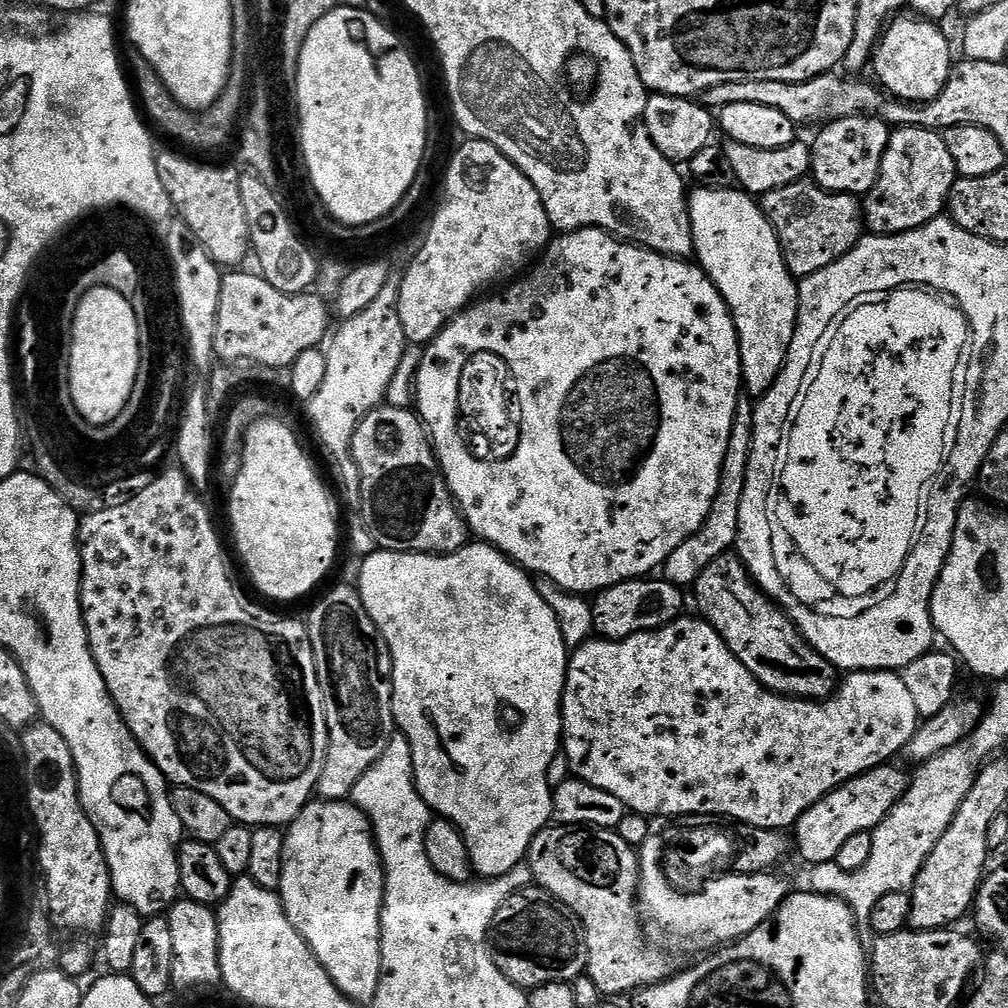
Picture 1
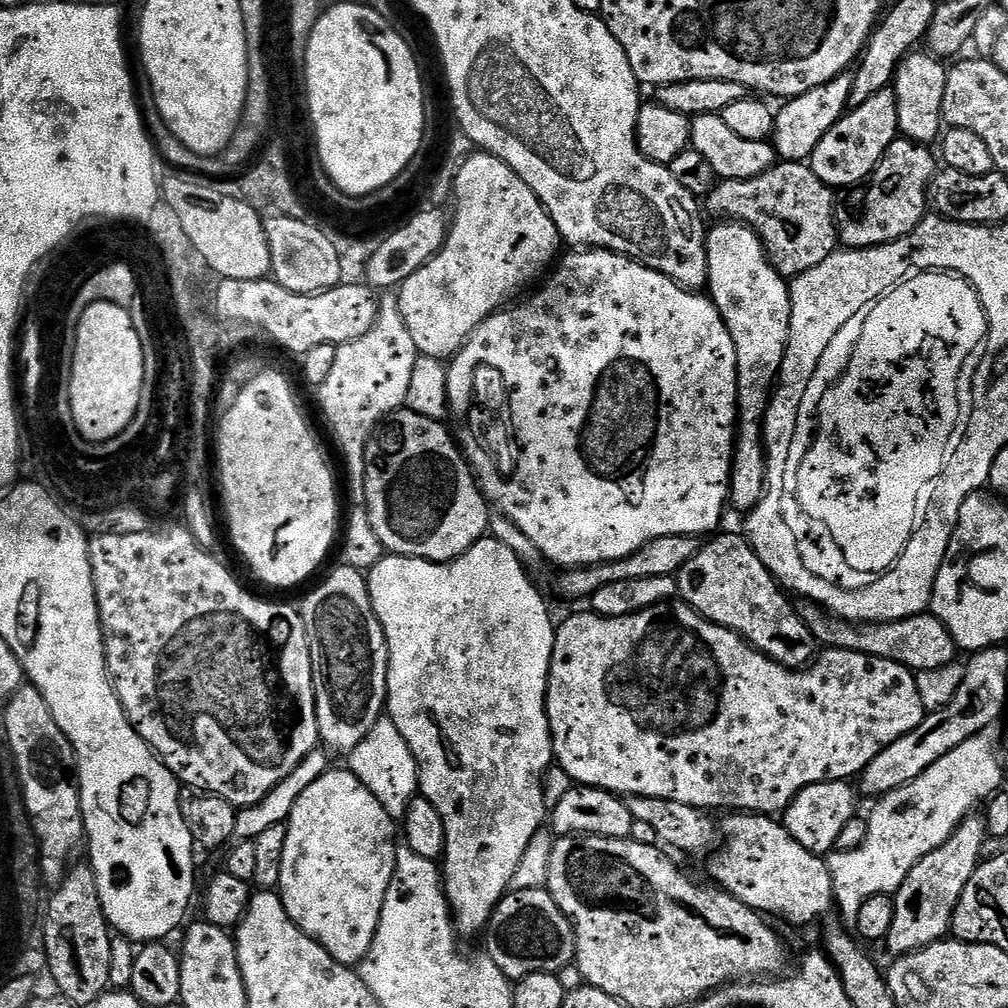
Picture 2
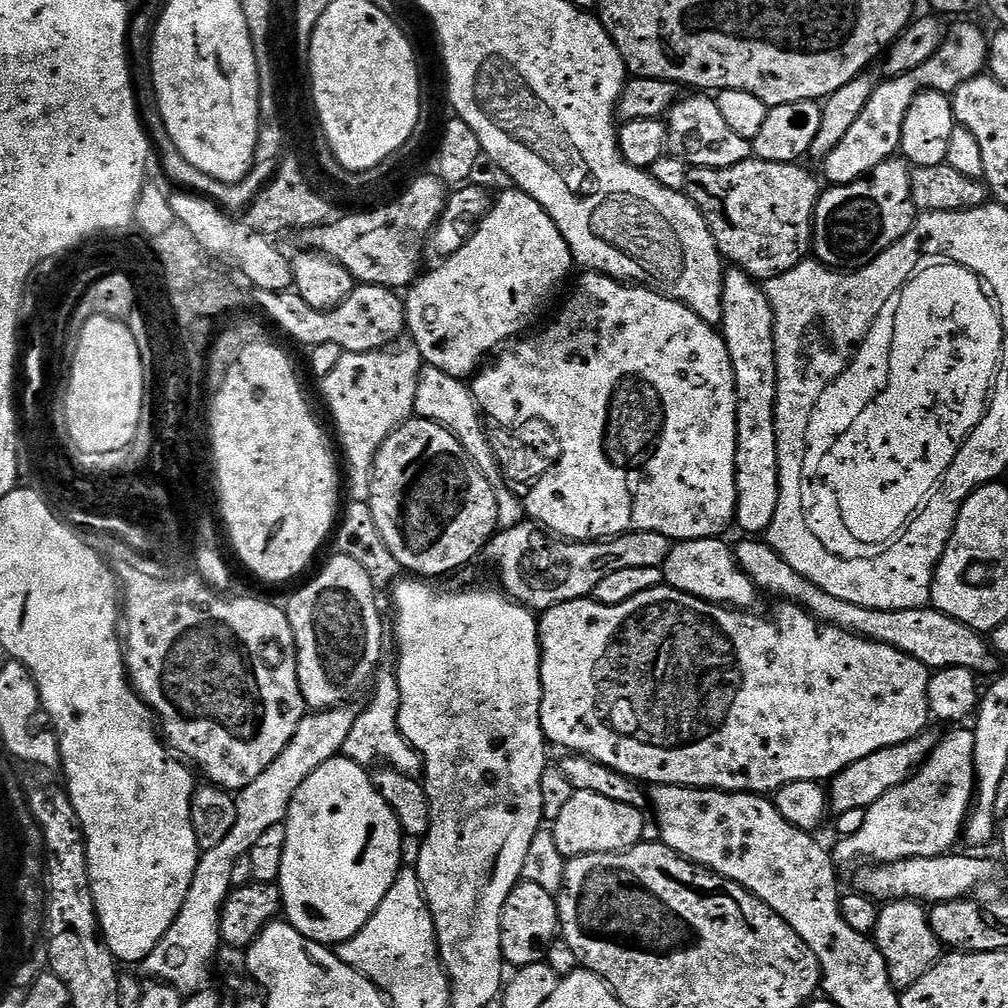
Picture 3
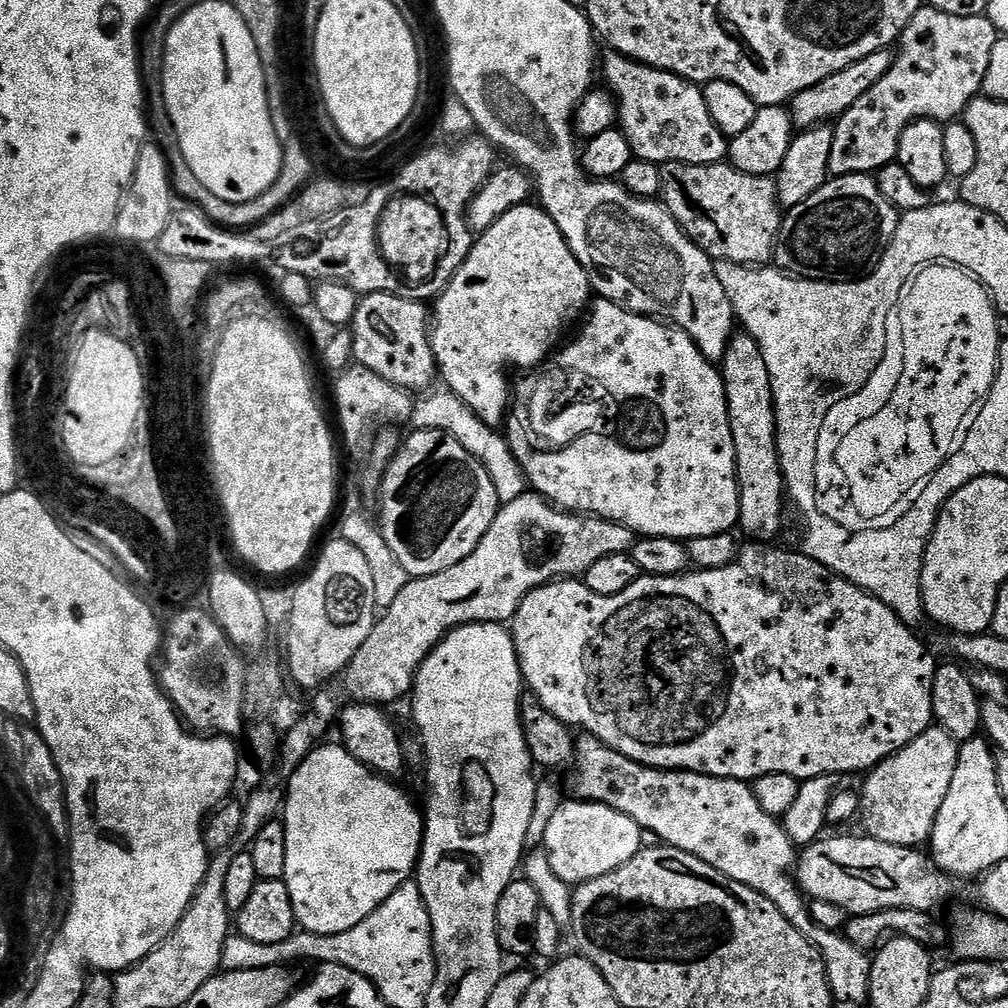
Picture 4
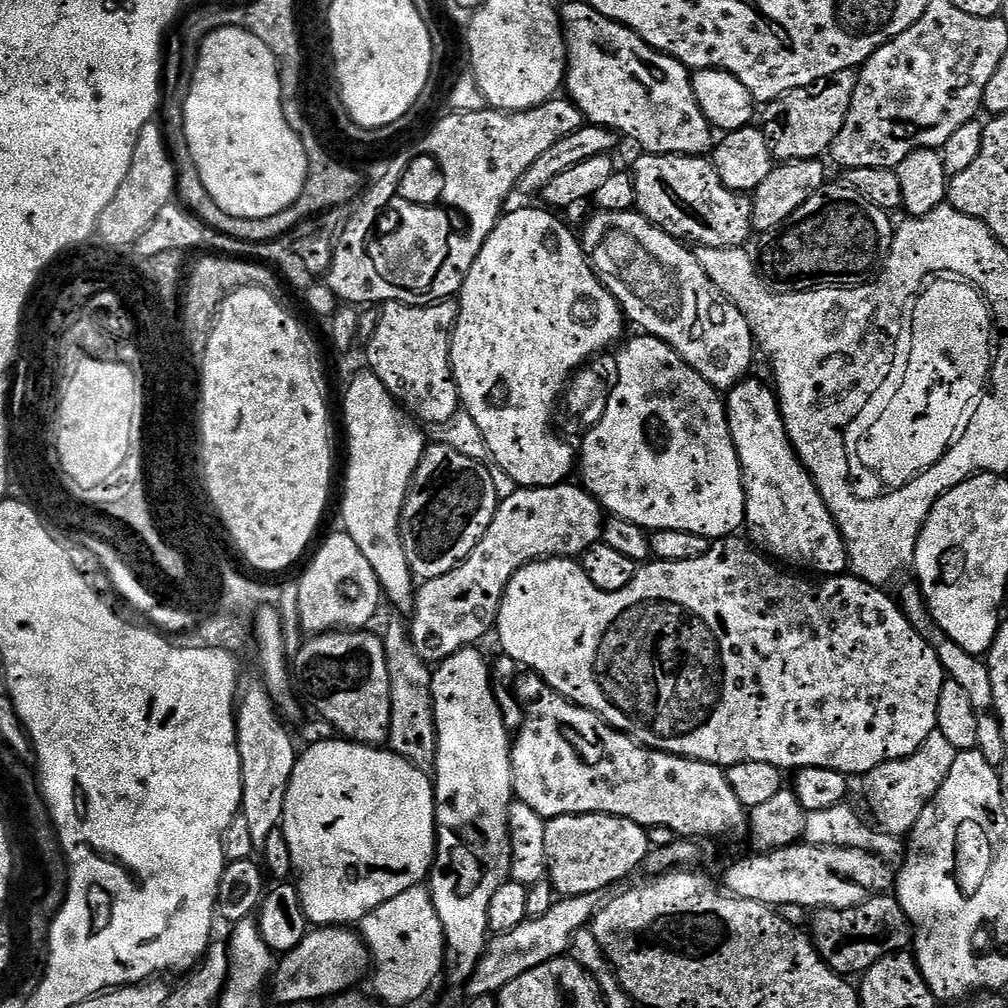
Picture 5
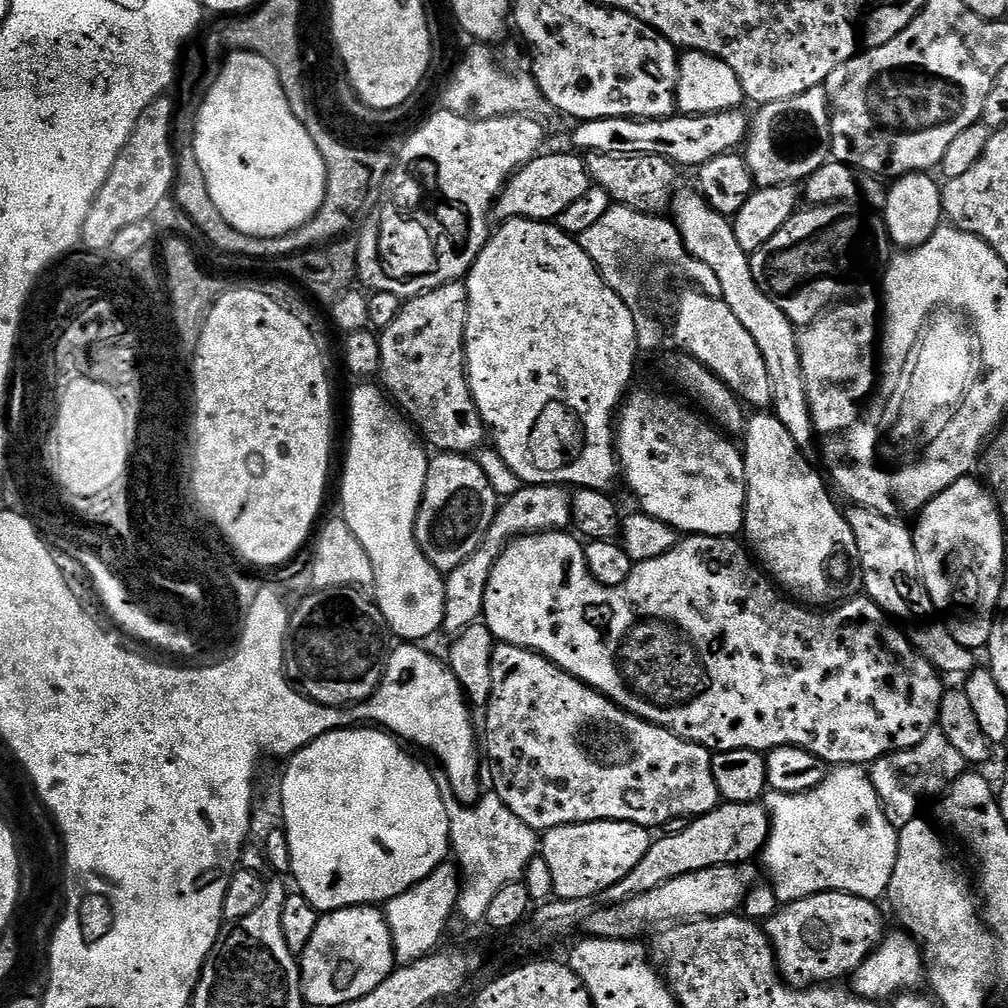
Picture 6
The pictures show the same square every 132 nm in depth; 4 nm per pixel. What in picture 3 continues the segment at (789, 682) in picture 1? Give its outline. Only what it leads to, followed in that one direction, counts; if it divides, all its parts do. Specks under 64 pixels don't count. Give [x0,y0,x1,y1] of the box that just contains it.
[662,536,762,610]

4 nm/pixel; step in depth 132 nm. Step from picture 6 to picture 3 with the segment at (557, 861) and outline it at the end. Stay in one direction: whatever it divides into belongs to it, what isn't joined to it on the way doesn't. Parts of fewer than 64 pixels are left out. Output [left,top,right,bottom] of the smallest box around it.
[551,791,646,857]

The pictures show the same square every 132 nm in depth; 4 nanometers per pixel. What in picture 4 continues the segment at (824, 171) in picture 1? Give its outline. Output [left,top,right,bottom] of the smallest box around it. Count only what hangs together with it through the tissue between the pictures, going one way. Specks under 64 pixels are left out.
[829,7,997,176]

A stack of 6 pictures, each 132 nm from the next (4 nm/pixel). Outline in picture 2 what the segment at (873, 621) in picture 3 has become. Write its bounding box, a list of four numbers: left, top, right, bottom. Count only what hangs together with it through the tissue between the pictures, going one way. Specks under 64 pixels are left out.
[798,602,958,673]

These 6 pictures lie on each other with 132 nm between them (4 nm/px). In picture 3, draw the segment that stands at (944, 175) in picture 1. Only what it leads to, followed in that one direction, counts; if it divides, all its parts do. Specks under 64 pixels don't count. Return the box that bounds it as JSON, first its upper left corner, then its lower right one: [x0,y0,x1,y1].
[811,158,918,270]

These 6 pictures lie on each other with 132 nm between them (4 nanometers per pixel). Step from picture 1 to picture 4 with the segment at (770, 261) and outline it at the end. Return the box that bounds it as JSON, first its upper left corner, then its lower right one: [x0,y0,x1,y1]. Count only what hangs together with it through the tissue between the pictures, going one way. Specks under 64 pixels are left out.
[722,334,786,542]

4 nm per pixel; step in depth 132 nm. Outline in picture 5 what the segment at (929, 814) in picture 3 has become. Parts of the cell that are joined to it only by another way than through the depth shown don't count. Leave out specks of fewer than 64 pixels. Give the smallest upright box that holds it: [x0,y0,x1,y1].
[863,731,956,838]

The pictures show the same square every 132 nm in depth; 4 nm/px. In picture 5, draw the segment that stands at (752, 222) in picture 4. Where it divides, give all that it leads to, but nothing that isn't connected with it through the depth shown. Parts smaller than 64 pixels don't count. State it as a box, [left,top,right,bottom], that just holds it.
[634,154,752,248]

